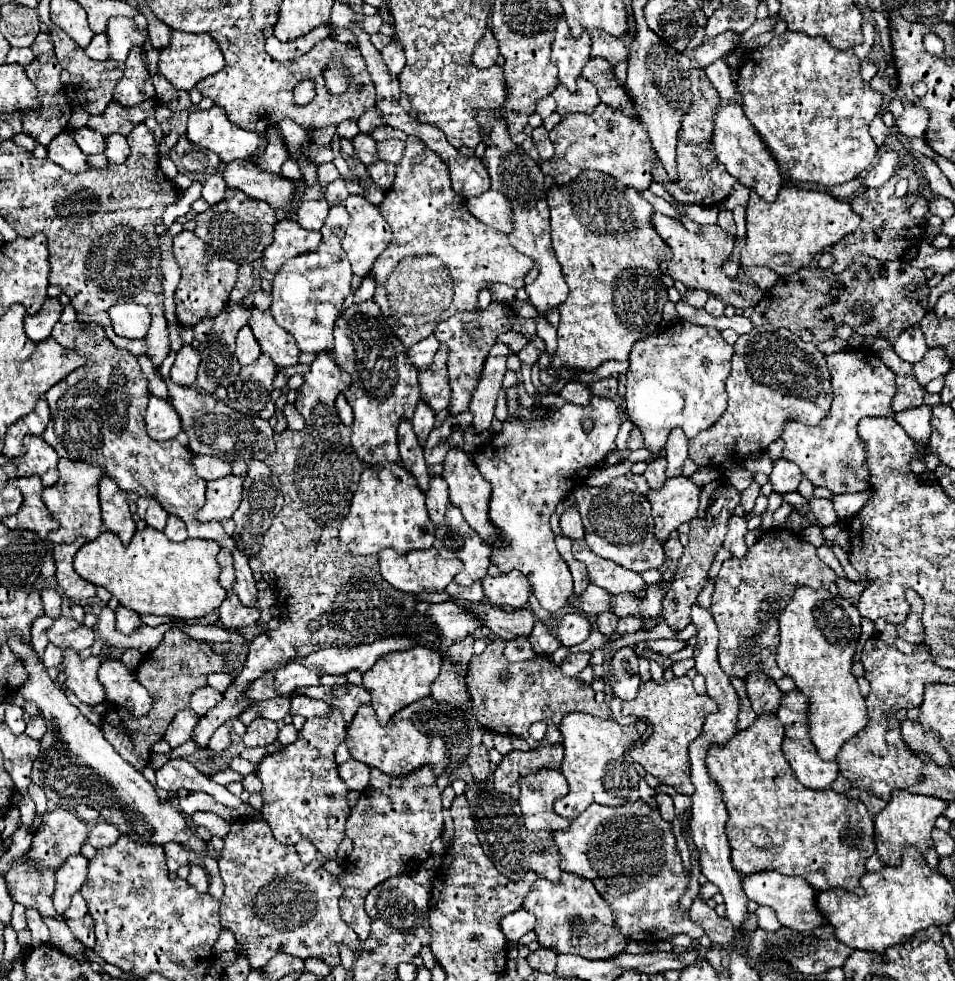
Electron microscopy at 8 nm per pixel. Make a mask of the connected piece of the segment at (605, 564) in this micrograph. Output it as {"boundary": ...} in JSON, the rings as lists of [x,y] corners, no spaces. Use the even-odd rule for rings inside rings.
{"boundary":[[[576,539],[572,543],[572,553],[578,561],[586,563],[590,583],[594,583],[596,587],[602,587],[602,589],[606,589],[614,595],[630,591],[630,593],[642,597],[644,587],[646,587],[642,577],[638,573],[630,571],[630,569],[624,569],[622,565],[618,565],[614,561],[608,561],[608,559],[602,559],[598,555],[594,555],[588,549],[584,539]]]}

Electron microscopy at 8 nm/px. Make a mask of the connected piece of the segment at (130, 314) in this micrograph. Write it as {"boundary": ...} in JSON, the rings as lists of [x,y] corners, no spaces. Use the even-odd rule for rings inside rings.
{"boundary":[[[120,303],[108,311],[112,329],[116,335],[126,339],[144,339],[150,329],[150,313],[146,307],[136,303]]]}

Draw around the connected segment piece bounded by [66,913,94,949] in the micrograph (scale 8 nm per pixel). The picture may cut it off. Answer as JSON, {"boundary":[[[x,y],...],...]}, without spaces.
{"boundary":[[[86,913],[86,917],[80,917],[76,921],[66,921],[66,925],[70,927],[72,935],[82,941],[86,947],[94,947],[94,919]]]}

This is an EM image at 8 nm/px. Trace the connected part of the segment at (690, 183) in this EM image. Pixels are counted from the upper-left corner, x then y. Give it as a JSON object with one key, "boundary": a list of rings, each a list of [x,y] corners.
{"boundary":[[[690,69],[690,93],[692,93],[692,101],[682,119],[682,127],[678,133],[678,179],[670,181],[666,169],[662,167],[662,163],[658,159],[654,159],[654,163],[652,163],[652,179],[656,179],[678,203],[720,207],[726,201],[726,197],[730,195],[732,185],[738,183],[738,179],[728,175],[728,171],[722,163],[716,163],[710,169],[706,169],[700,163],[700,155],[706,149],[710,149],[708,139],[712,135],[712,113],[718,103],[718,93],[716,93],[714,85],[708,81],[708,77],[704,75],[704,69]]]}

